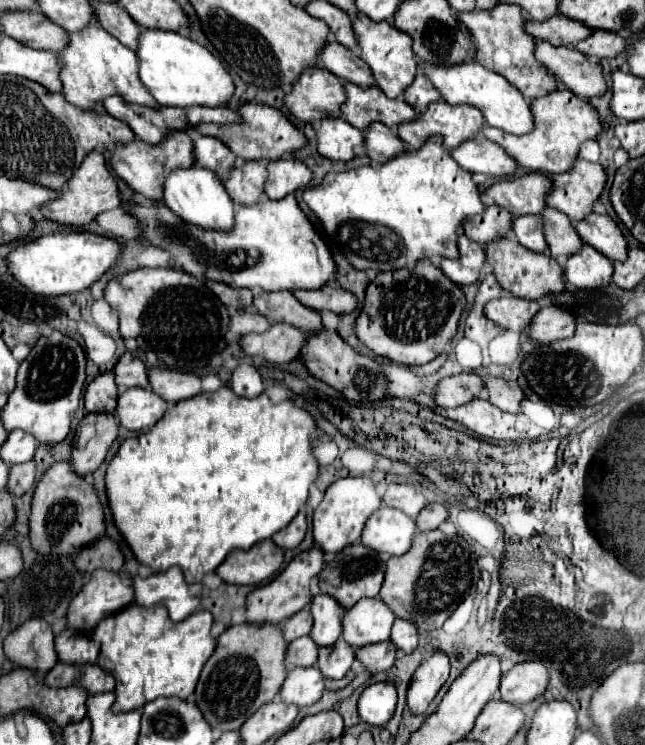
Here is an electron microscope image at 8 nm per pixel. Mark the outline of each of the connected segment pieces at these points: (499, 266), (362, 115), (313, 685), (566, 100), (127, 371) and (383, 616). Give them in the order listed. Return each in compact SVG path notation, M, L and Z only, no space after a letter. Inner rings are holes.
M509 236L485 244L485 254L487 254L487 264L493 268L493 276L497 278L497 282L501 284L503 290L511 292L513 296L537 300L543 298L547 292L561 292L565 288L563 268L557 264L555 258L545 254L535 254Z
M343 82L343 88L347 100L341 106L341 118L359 130L367 128L371 120L379 120L385 126L395 128L395 124L413 120L417 116L403 96L391 100L375 86L357 86L351 82Z
M317 666L311 668L293 668L279 692L287 704L295 706L311 706L325 692L325 678Z
M553 90L545 96L535 98L531 102L531 112L533 112L533 130L523 136L507 134L491 126L481 128L481 134L487 140L499 144L519 166L527 170L537 170L547 174L565 172L567 168L571 168L573 160L577 158L579 146L601 132L601 124L595 108L589 106L585 100L575 98L569 90Z
M129 352L119 358L119 362L115 364L113 370L115 370L115 382L123 390L133 388L133 386L137 386L137 388L147 388L149 386L147 366L139 358L131 356Z
M363 598L347 610L343 638L355 646L367 646L389 640L395 614L381 598Z

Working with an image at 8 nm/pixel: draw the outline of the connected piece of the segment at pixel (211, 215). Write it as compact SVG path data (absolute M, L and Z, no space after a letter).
M197 164L189 168L175 168L163 184L163 202L183 220L191 220L191 224L199 224L201 228L231 228L235 204L229 200L227 192L223 192L223 184L217 174L209 168L199 168Z

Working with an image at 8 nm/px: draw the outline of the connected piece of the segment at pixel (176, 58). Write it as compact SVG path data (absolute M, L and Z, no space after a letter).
M143 28L135 52L139 56L139 78L161 106L223 106L233 94L233 80L223 64L181 32Z

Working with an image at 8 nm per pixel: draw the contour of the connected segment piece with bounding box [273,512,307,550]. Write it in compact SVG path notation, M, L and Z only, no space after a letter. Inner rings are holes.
M299 512L295 516L295 520L291 520L291 524L287 528L283 528L281 532L277 532L273 536L273 542L283 548L283 550L293 550L297 548L301 542L303 542L303 536L305 536L305 530L307 530L307 522L305 522L305 514Z

